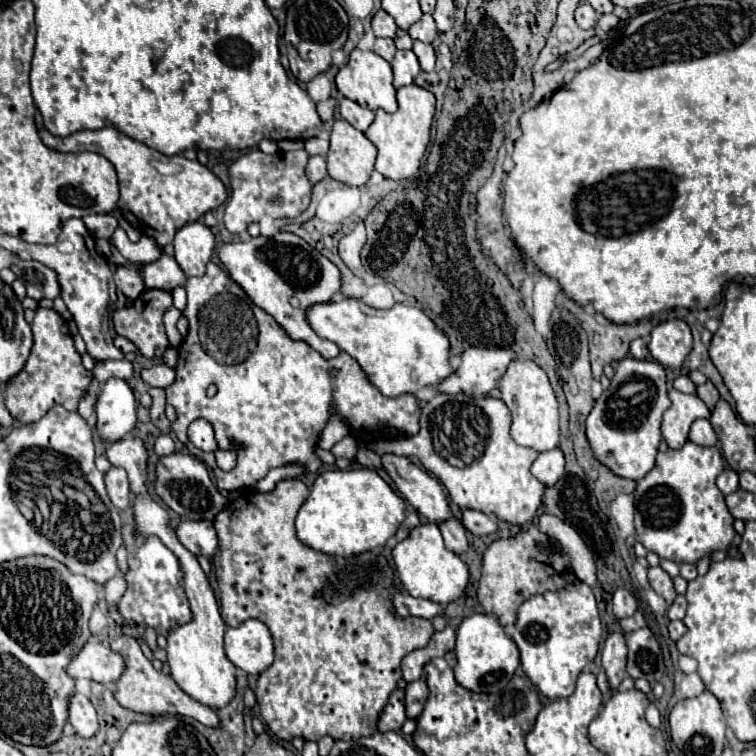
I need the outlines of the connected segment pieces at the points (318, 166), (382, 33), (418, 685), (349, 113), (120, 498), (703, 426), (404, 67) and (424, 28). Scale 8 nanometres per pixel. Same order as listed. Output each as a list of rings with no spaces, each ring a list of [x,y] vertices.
[[[310,157],[308,167],[306,167],[306,175],[308,175],[308,179],[312,183],[322,181],[328,175],[328,171],[326,171],[326,157]]]
[[[380,9],[374,17],[372,17],[372,31],[376,37],[396,37],[396,23],[394,19],[384,11]]]
[[[418,679],[406,687],[406,713],[416,719],[424,709],[424,699],[428,699],[428,687],[424,679]]]
[[[342,97],[340,99],[340,113],[342,113],[342,117],[350,123],[350,125],[354,125],[358,131],[366,131],[368,127],[370,127],[370,123],[374,121],[374,111],[370,111],[368,107],[362,107],[362,105],[358,105],[356,101],[350,101],[350,99],[346,99],[346,97]]]
[[[112,467],[108,473],[104,473],[104,481],[106,481],[110,501],[118,509],[126,509],[130,505],[130,487],[128,487],[126,471],[120,467]]]
[[[696,419],[690,427],[690,441],[698,443],[698,445],[716,445],[718,437],[710,425],[708,419]]]
[[[398,51],[394,61],[390,63],[394,71],[394,87],[400,89],[404,85],[412,85],[414,77],[420,73],[420,63],[414,51]]]
[[[422,15],[422,19],[420,19],[418,23],[414,23],[408,33],[410,33],[412,39],[418,39],[418,41],[422,41],[422,43],[432,43],[434,37],[438,35],[434,17],[432,17],[432,15]]]

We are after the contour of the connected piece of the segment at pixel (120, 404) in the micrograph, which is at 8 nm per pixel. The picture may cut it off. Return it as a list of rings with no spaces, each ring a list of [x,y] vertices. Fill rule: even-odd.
[[[108,379],[96,401],[96,429],[104,441],[124,439],[136,425],[136,397],[128,381]]]

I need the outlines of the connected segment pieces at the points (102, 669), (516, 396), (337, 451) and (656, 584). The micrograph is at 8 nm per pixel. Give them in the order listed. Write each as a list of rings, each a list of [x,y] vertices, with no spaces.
[[[88,641],[68,665],[68,673],[74,679],[92,679],[110,685],[124,673],[124,657],[112,651],[108,645]]]
[[[516,359],[510,363],[506,375],[500,379],[502,401],[512,411],[512,439],[530,447],[536,453],[556,449],[560,443],[560,419],[558,419],[558,399],[546,373],[528,359]]]
[[[346,435],[340,443],[334,445],[332,449],[334,457],[346,457],[346,459],[354,459],[354,453],[356,453],[356,447],[354,447],[354,439],[350,435]]]
[[[650,567],[648,569],[648,579],[650,579],[650,585],[652,589],[664,597],[666,605],[672,605],[674,597],[676,597],[676,591],[674,591],[674,583],[670,579],[670,575],[662,569],[662,567]]]

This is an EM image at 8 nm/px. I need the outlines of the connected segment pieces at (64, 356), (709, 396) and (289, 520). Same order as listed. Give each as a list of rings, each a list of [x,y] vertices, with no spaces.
[[[38,307],[36,315],[34,315],[34,347],[32,347],[32,353],[30,353],[24,369],[12,381],[2,385],[6,391],[6,407],[8,407],[10,415],[22,423],[34,423],[34,421],[42,419],[54,405],[62,405],[68,411],[74,411],[78,407],[80,397],[84,395],[84,389],[90,385],[90,379],[92,379],[90,373],[82,365],[82,357],[74,349],[72,335],[68,331],[66,321],[54,309]]]
[[[706,381],[704,385],[700,385],[698,387],[698,391],[696,391],[696,395],[706,403],[706,407],[710,409],[710,411],[714,411],[714,405],[716,405],[716,401],[720,399],[720,393],[718,393],[718,389],[710,383],[710,381]]]
[[[284,479],[276,485],[274,491],[270,493],[246,493],[242,497],[238,497],[236,501],[230,501],[224,511],[216,517],[214,521],[214,529],[218,533],[218,541],[220,541],[220,553],[214,557],[214,569],[216,569],[216,579],[218,579],[218,591],[220,591],[220,615],[224,619],[224,623],[228,627],[238,627],[242,621],[254,617],[264,621],[274,637],[274,645],[276,645],[276,659],[274,663],[262,671],[258,675],[258,683],[256,683],[256,701],[260,707],[260,715],[266,721],[266,725],[270,727],[270,731],[282,739],[282,741],[292,741],[294,737],[302,737],[306,741],[318,741],[324,735],[330,735],[332,739],[358,739],[358,737],[368,737],[374,735],[378,731],[376,723],[378,717],[382,713],[382,709],[388,703],[390,693],[396,689],[398,681],[400,681],[400,661],[404,659],[404,655],[408,655],[414,649],[426,647],[430,637],[434,635],[434,627],[430,621],[426,619],[418,619],[418,617],[408,617],[408,619],[396,619],[392,613],[392,595],[394,595],[394,571],[388,565],[386,557],[376,555],[376,553],[362,553],[356,557],[334,557],[334,555],[324,555],[324,553],[316,553],[314,549],[306,547],[298,537],[296,537],[296,529],[294,529],[294,519],[298,509],[302,507],[304,499],[308,497],[308,487],[298,481],[298,479]]]

